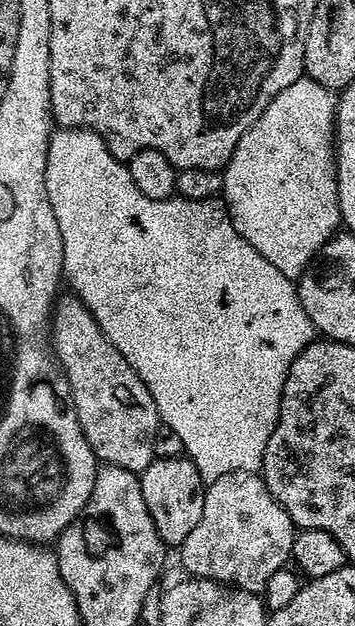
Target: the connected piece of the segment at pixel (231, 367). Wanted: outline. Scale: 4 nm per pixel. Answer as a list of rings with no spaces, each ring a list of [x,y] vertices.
[[[59,128],[52,133],[47,153],[47,195],[53,216],[57,216],[57,224],[61,228],[63,272],[66,281],[71,281],[75,289],[72,290],[74,297],[86,304],[103,335],[110,340],[113,348],[117,348],[117,352],[121,352],[121,356],[125,356],[125,360],[129,360],[137,376],[141,376],[157,404],[160,423],[173,428],[173,432],[181,436],[186,457],[195,463],[204,483],[210,484],[217,480],[217,476],[238,470],[262,471],[265,444],[269,444],[269,436],[273,436],[273,428],[279,423],[285,376],[295,357],[317,338],[315,326],[309,316],[305,316],[305,308],[301,308],[296,283],[277,272],[277,268],[273,268],[273,264],[269,264],[269,260],[265,260],[265,256],[261,256],[253,244],[239,235],[237,228],[233,228],[231,217],[227,215],[226,205],[218,197],[187,199],[172,196],[165,200],[149,200],[149,196],[145,196],[145,192],[133,184],[133,176],[126,165],[113,157],[105,140],[94,130]]]

